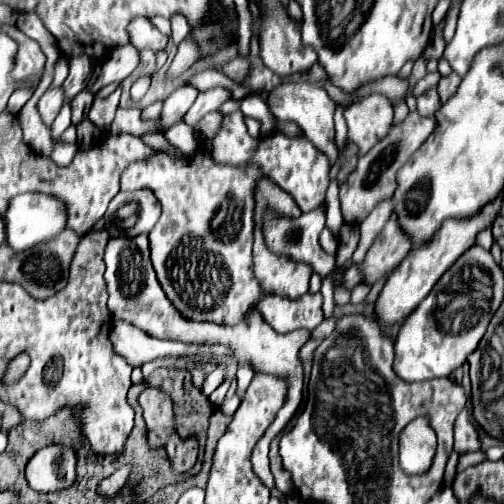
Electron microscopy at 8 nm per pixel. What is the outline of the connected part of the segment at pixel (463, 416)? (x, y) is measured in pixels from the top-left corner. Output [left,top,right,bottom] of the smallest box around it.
[455,410,479,452]

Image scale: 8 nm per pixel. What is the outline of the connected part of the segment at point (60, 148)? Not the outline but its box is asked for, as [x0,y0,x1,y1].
[51,140,73,166]

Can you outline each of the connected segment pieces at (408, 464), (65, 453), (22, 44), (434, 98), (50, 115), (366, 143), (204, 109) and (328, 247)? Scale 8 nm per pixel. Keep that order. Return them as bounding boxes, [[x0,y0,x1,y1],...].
[[399,418,435,474],[27,446,75,492],[1,26,45,82],[417,88,439,116],[37,88,65,126],[345,96,393,154],[183,88,233,126],[319,228,337,254]]

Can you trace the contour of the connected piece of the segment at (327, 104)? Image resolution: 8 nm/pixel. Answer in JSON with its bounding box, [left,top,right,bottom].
[267,84,339,164]

